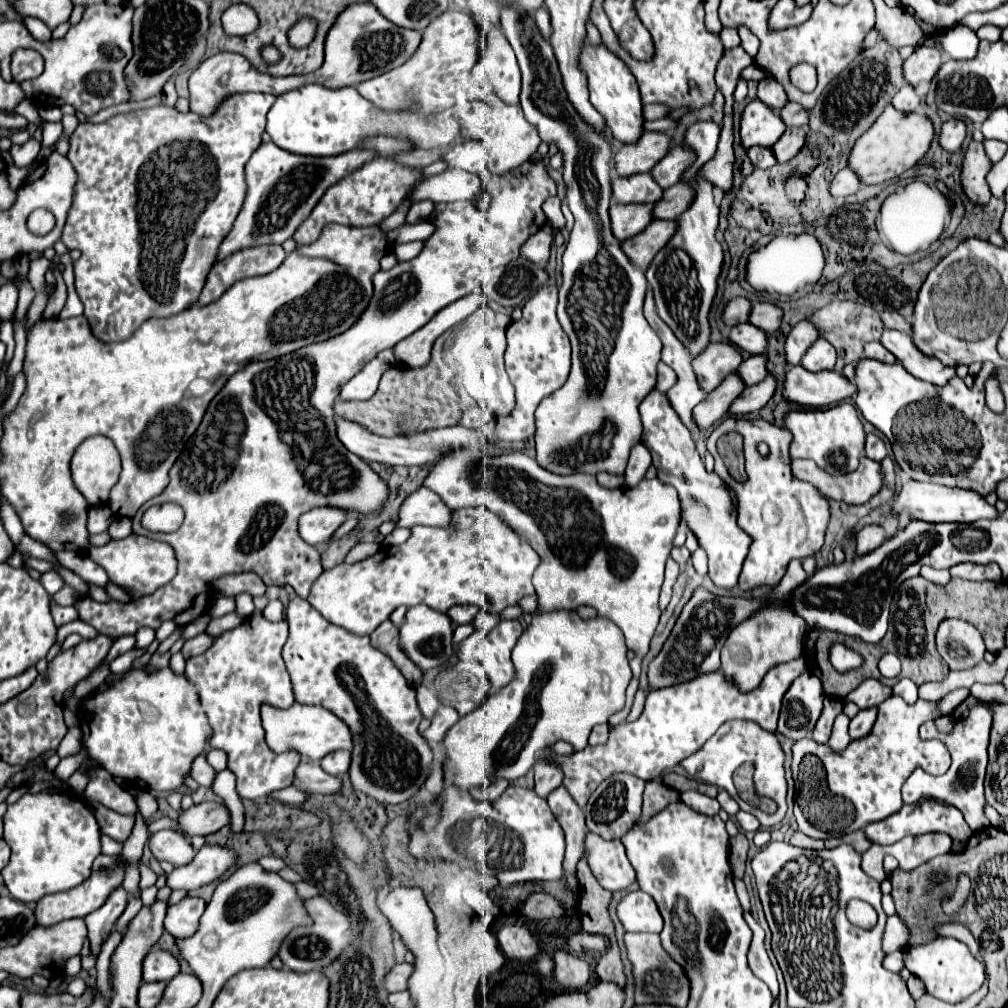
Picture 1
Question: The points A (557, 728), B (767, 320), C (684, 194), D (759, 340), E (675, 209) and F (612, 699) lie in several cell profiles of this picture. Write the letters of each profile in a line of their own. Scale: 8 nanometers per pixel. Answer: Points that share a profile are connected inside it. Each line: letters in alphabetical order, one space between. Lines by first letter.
A F
B
C E
D

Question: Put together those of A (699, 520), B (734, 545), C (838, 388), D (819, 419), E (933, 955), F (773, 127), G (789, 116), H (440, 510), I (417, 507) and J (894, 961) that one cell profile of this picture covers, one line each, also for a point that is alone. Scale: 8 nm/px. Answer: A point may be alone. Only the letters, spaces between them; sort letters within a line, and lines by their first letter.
A B
C
D
E
F
G
H I
J

